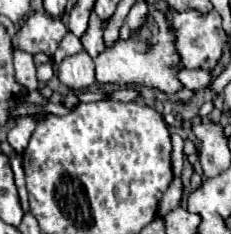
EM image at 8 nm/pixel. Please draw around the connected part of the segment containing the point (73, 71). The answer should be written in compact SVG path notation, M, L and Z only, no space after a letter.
M82 50L80 54L64 58L58 64L58 80L74 92L80 92L92 86L96 78L94 78L94 62L88 56L88 52Z

